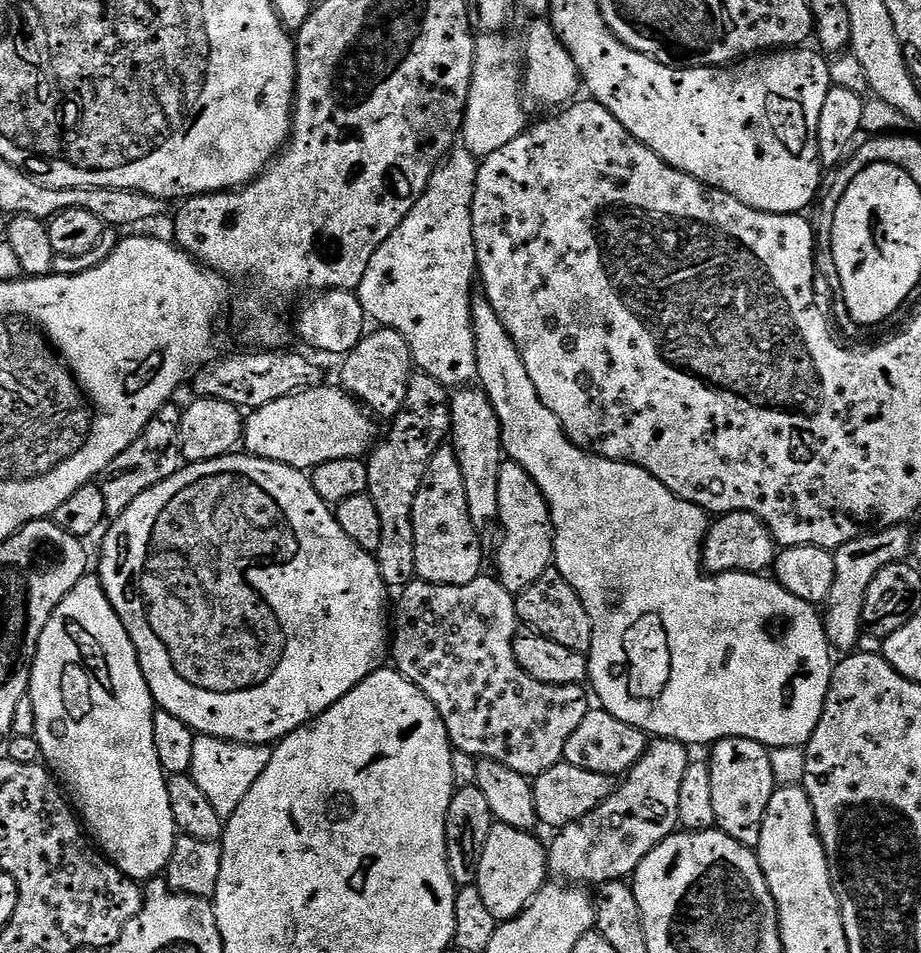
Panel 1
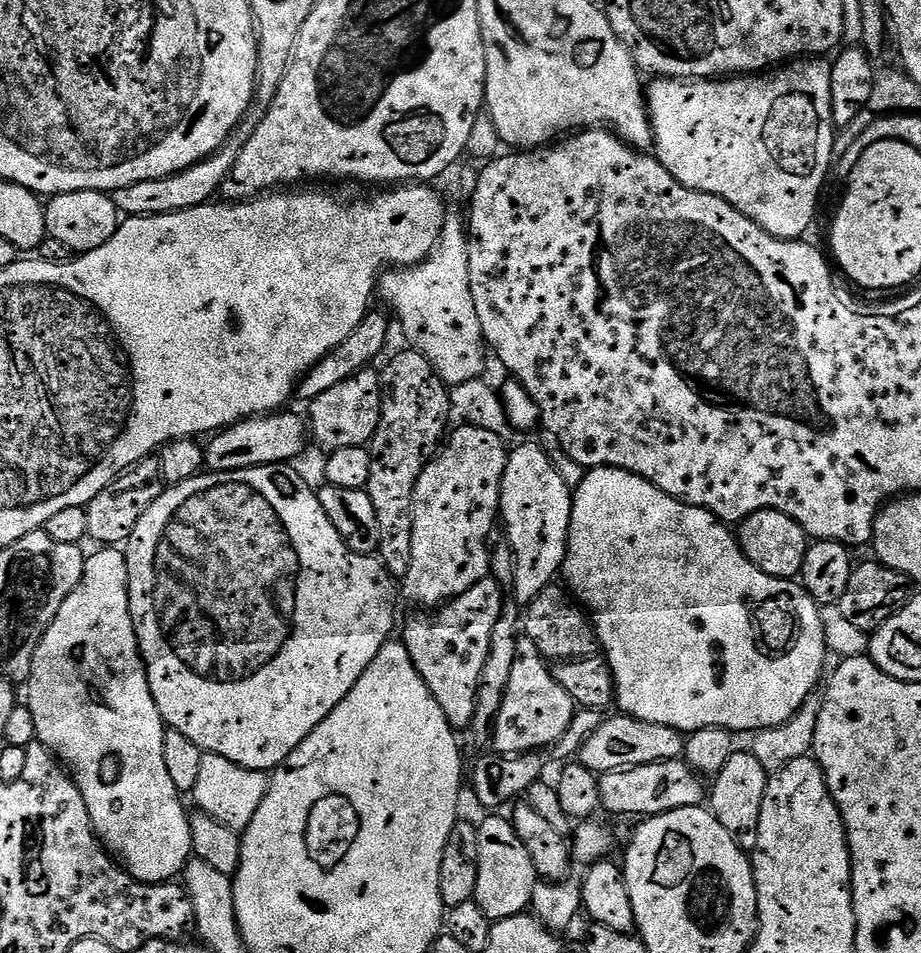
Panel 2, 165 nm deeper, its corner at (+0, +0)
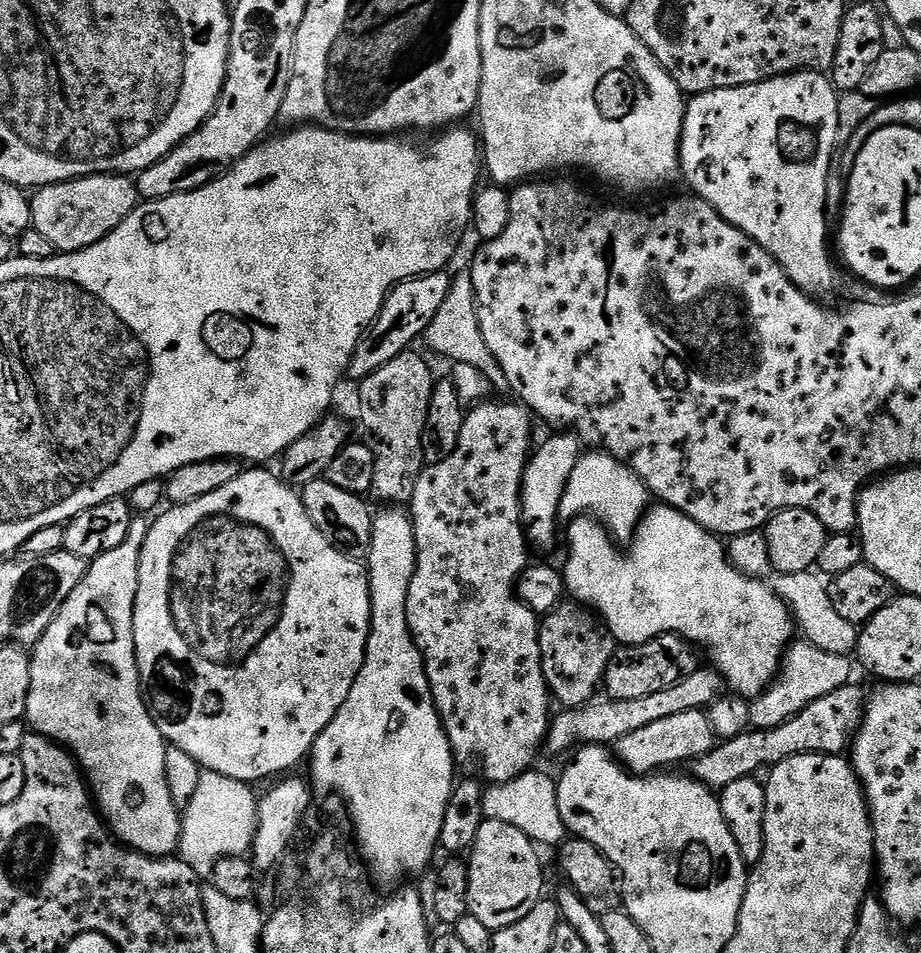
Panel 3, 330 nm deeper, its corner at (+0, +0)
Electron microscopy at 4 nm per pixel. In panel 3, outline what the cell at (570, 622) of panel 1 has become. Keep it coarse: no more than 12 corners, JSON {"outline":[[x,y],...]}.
{"outline":[[591,607],[540,620],[544,671],[573,705],[597,695],[617,647]]}

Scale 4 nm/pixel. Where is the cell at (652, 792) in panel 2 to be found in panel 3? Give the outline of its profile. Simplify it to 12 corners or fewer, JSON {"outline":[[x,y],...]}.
{"outline":[[849,682],[777,728],[727,737],[691,761],[723,790],[791,756],[841,755],[864,716]]}

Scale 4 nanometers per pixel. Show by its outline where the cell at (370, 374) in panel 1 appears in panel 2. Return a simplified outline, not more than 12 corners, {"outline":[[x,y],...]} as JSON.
{"outline":[[369,366],[318,394],[306,416],[325,453],[371,445],[381,373]]}

